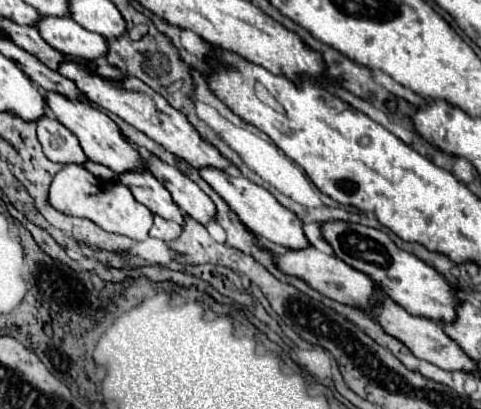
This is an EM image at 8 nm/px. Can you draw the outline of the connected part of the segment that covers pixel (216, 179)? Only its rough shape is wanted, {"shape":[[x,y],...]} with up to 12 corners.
{"shape":[[199,174],[251,232],[307,248],[303,220],[245,176]]}

